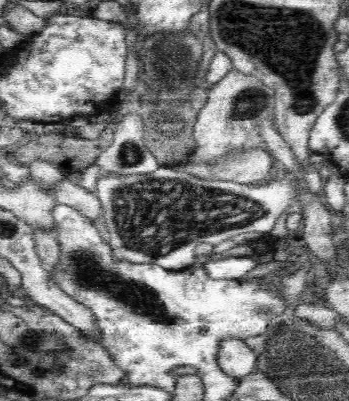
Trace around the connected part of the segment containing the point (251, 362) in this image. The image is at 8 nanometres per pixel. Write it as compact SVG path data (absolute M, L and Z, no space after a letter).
M223 338L217 352L217 362L221 370L231 378L241 379L255 370L257 357L244 340Z

